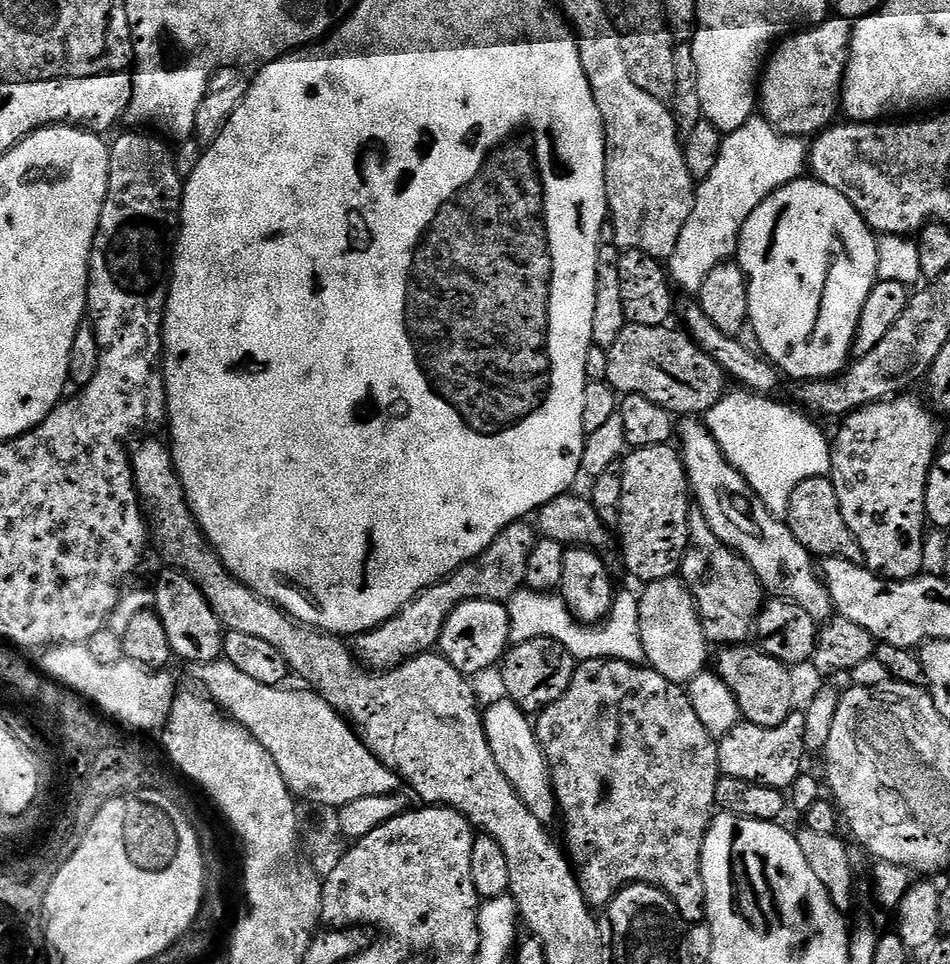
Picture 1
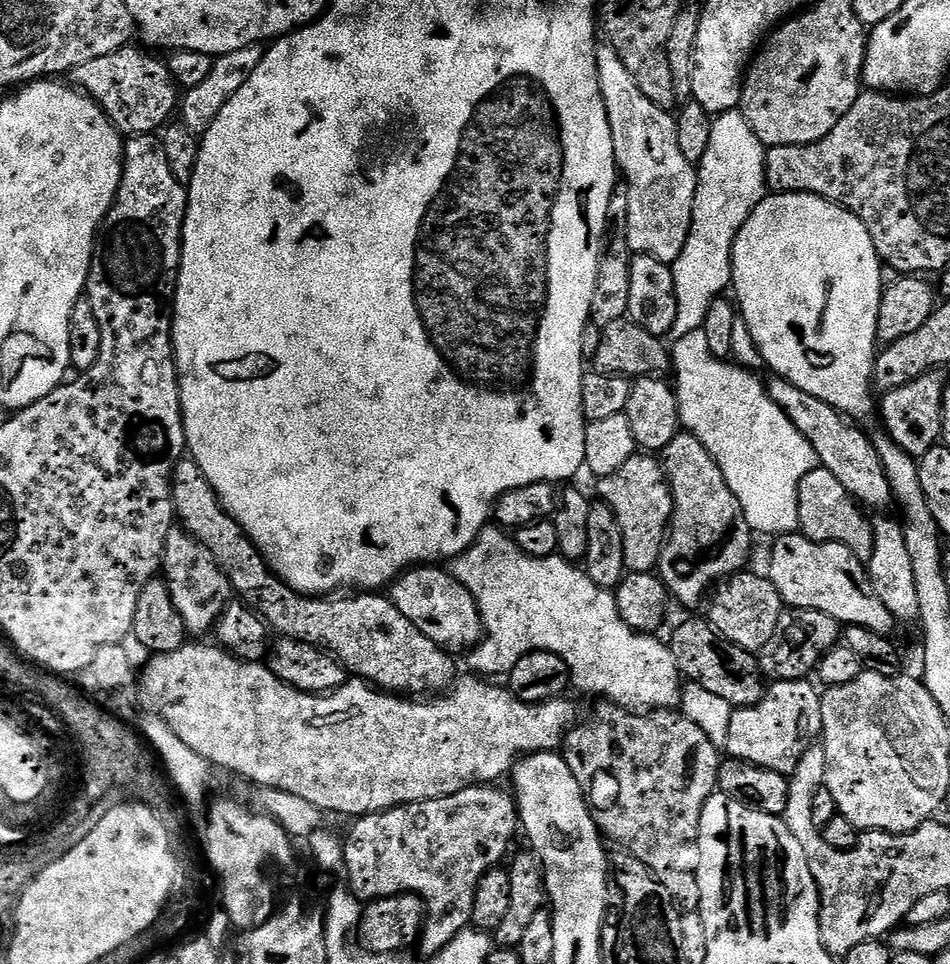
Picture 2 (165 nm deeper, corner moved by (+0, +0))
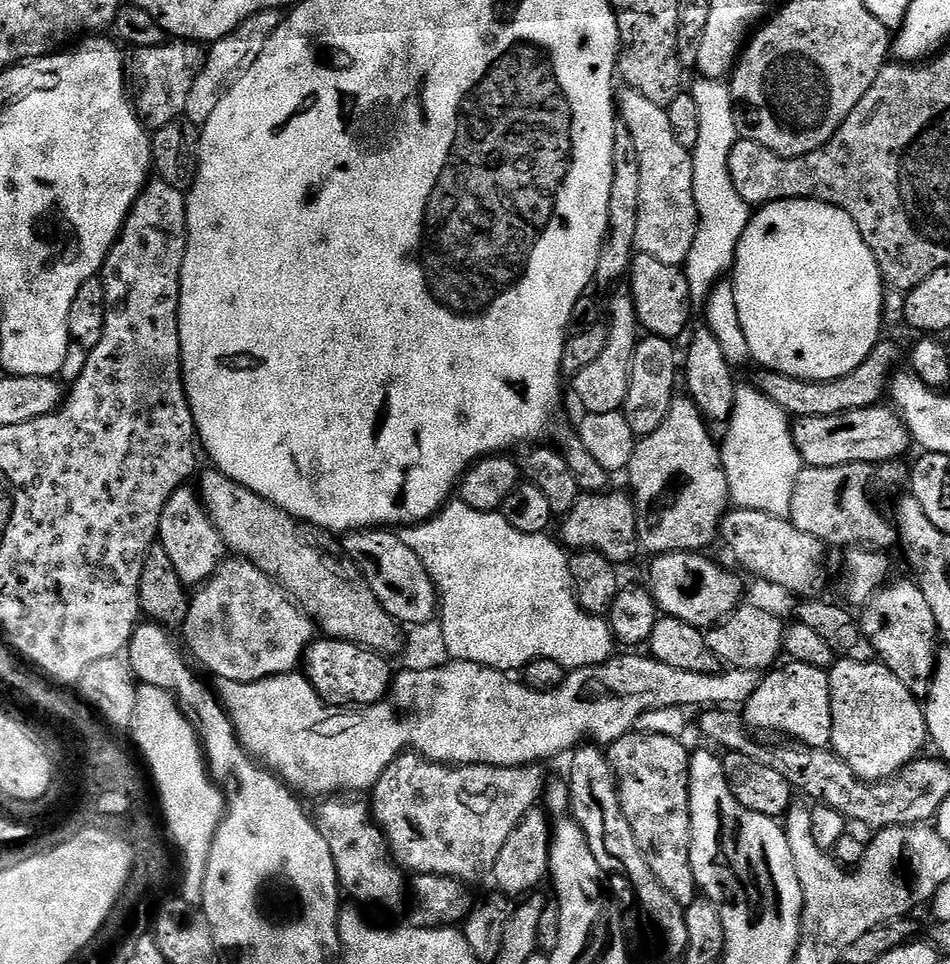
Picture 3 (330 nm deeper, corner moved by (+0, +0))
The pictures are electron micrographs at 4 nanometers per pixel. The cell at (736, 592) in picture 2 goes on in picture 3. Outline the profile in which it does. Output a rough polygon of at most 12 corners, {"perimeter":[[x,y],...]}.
{"perimeter":[[665,552],[648,568],[657,609],[707,630],[745,599],[708,554]]}

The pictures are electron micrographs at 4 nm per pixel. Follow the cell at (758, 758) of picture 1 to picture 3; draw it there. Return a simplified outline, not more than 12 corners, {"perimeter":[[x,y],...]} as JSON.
{"perimeter":[[773,667],[742,706],[752,730],[832,743],[829,673]]}

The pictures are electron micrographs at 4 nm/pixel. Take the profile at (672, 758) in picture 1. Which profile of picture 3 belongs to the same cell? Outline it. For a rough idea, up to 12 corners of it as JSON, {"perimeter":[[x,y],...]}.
{"perimeter":[[628,732],[606,755],[654,878],[685,906],[689,749]]}

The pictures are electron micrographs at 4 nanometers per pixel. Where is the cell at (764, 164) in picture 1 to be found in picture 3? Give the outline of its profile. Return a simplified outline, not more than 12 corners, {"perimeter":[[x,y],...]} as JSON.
{"perimeter":[[697,79],[696,233],[682,265],[704,302],[736,262],[750,206],[734,190],[732,89]]}

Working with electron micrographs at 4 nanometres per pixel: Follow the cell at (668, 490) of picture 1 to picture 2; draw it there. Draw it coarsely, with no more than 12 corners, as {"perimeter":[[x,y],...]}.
{"perimeter":[[655,455],[599,477],[622,532],[624,567],[649,572],[672,522]]}

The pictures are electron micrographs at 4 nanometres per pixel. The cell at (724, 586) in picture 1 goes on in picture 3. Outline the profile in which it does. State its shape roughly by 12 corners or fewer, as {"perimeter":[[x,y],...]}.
{"perimeter":[[687,395],[626,469],[651,554],[717,543],[721,445]]}

